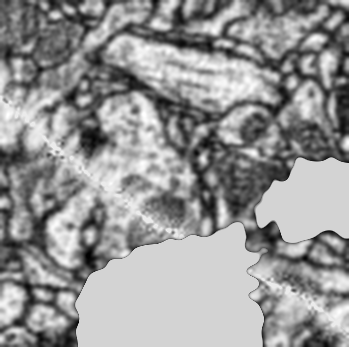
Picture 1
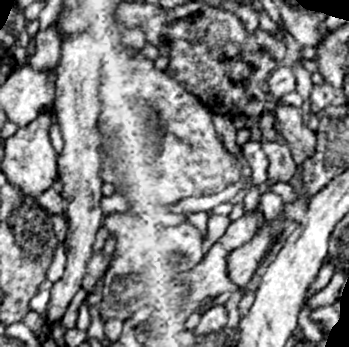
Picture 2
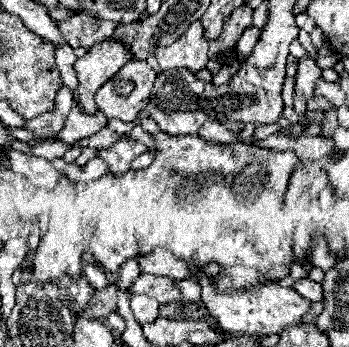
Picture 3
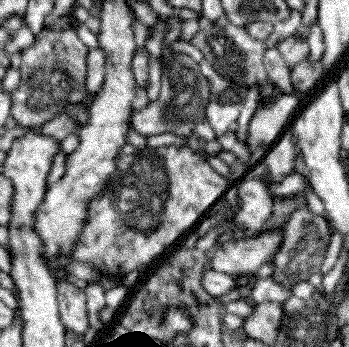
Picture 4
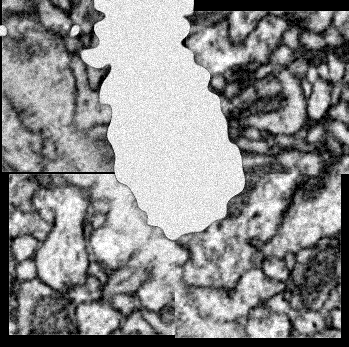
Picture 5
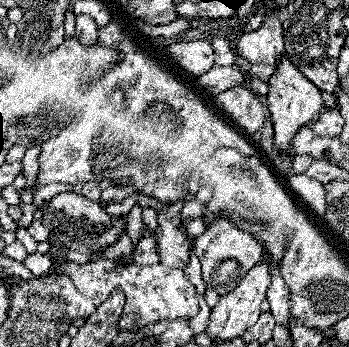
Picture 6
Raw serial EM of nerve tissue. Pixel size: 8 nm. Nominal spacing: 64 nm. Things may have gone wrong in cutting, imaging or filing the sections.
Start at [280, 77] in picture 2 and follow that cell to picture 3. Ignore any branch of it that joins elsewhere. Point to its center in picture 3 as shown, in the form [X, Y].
[145, 309]

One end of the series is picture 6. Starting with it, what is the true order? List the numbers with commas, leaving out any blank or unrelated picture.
6, 5, 3, 1, 4, 2

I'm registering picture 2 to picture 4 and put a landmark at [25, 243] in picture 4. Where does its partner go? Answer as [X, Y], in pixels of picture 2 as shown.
[55, 64]

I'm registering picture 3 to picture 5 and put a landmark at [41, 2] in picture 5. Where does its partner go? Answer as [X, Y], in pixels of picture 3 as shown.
[29, 6]

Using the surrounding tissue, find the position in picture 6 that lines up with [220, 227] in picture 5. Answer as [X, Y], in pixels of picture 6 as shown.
[134, 74]

